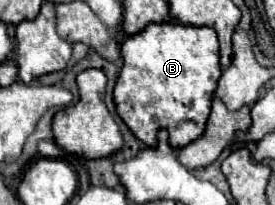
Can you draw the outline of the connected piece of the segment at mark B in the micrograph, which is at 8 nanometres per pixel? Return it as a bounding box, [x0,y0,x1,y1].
[115,23,221,147]

